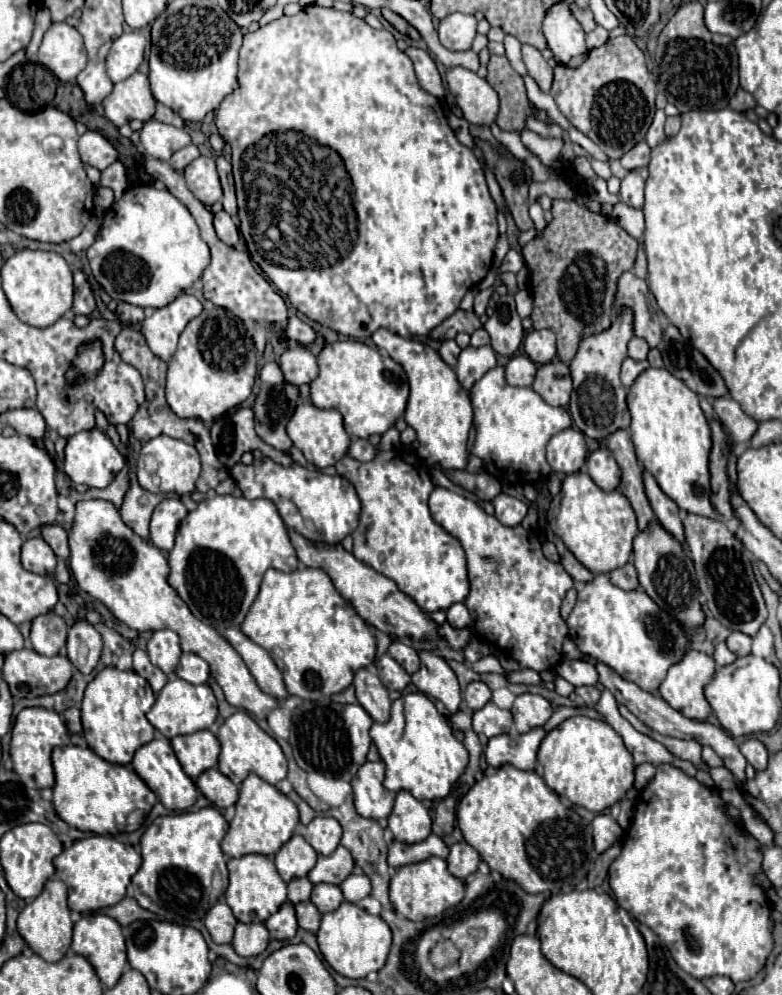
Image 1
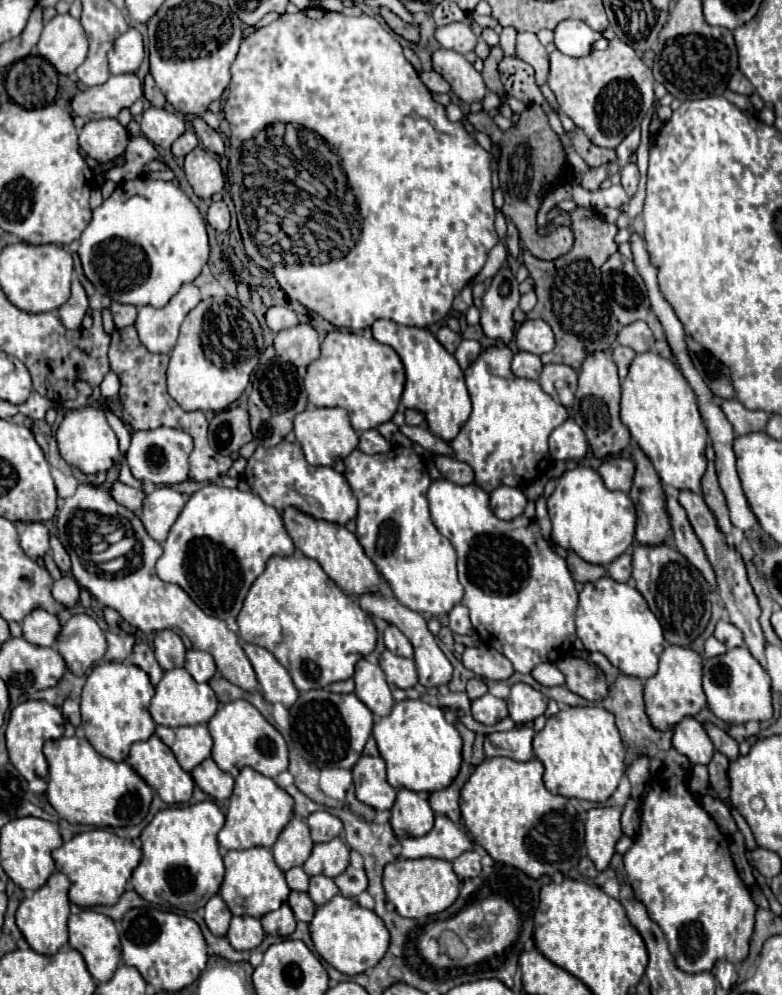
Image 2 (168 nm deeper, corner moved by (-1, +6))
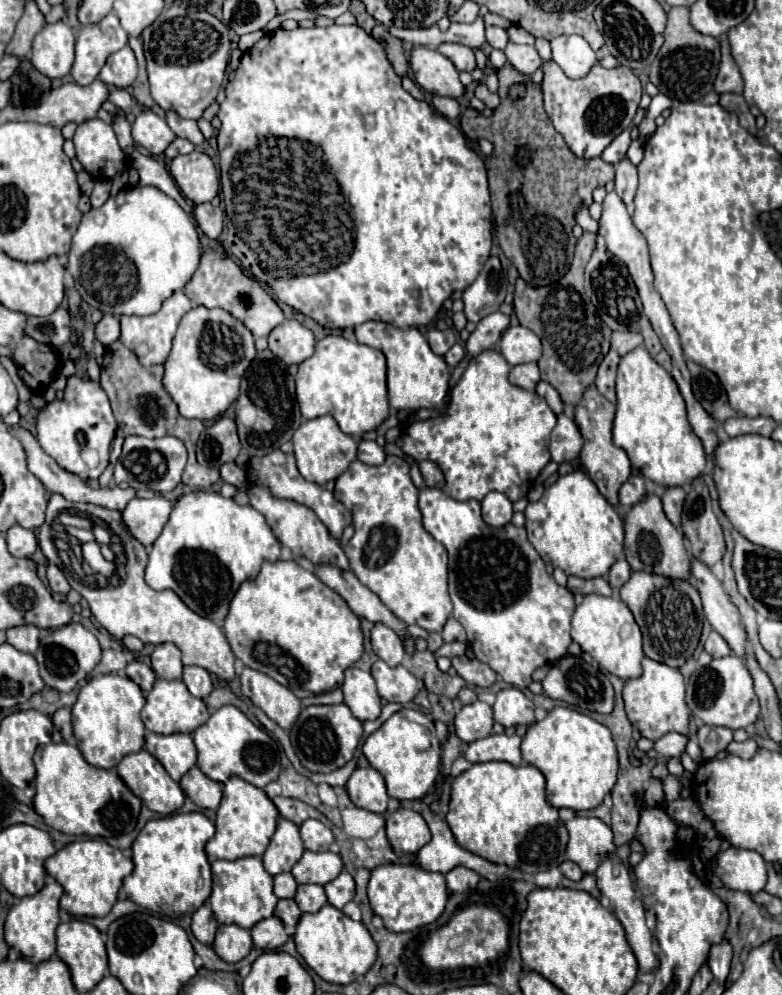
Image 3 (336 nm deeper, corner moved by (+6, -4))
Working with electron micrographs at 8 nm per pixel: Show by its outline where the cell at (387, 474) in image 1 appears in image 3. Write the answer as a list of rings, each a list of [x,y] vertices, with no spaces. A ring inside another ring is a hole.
[[[387,456],[381,466],[369,466],[353,460],[349,468],[337,478],[333,494],[353,514],[355,534],[345,546],[345,554],[355,576],[369,590],[373,590],[381,602],[405,624],[419,624],[429,632],[441,632],[453,610],[447,592],[447,550],[421,524],[421,512],[417,506],[419,490],[409,476],[409,464],[399,456]]]

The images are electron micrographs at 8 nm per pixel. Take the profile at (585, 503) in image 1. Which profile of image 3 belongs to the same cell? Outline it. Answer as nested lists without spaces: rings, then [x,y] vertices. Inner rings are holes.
[[[581,470],[561,476],[545,490],[539,502],[529,502],[525,508],[525,518],[529,540],[539,556],[553,566],[563,568],[565,574],[579,578],[605,576],[615,560],[623,554],[623,518]]]

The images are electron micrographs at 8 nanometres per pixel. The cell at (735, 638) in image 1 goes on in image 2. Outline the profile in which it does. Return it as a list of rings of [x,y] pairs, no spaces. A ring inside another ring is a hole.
[[[722,618],[722,620],[716,624],[714,636],[716,636],[716,640],[720,640],[726,648],[744,646],[744,642],[742,642],[742,632],[740,632],[732,622],[728,622],[726,618]]]

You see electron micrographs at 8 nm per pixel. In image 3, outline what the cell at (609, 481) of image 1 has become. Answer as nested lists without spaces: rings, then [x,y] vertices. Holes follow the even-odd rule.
[[[629,476],[629,480],[619,488],[619,508],[627,510],[639,500],[643,500],[647,488],[641,476]]]

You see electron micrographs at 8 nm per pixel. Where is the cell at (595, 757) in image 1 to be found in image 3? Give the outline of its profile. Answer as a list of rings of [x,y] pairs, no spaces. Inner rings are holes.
[[[553,708],[547,718],[527,728],[521,744],[527,764],[539,768],[547,780],[547,802],[555,808],[597,808],[617,780],[617,750],[607,726],[569,708]]]

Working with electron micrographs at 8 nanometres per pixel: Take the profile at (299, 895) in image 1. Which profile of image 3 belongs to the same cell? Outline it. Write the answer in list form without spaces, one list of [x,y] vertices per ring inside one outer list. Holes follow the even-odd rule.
[[[289,872],[275,876],[275,896],[277,898],[293,898],[295,892],[297,892],[297,882]]]

